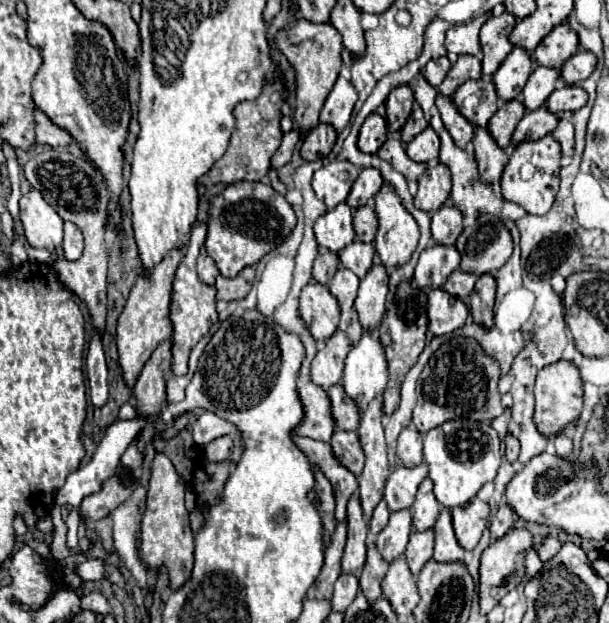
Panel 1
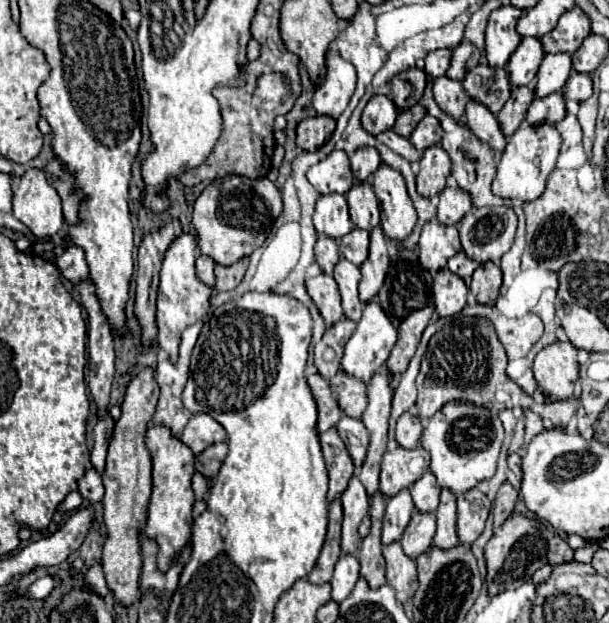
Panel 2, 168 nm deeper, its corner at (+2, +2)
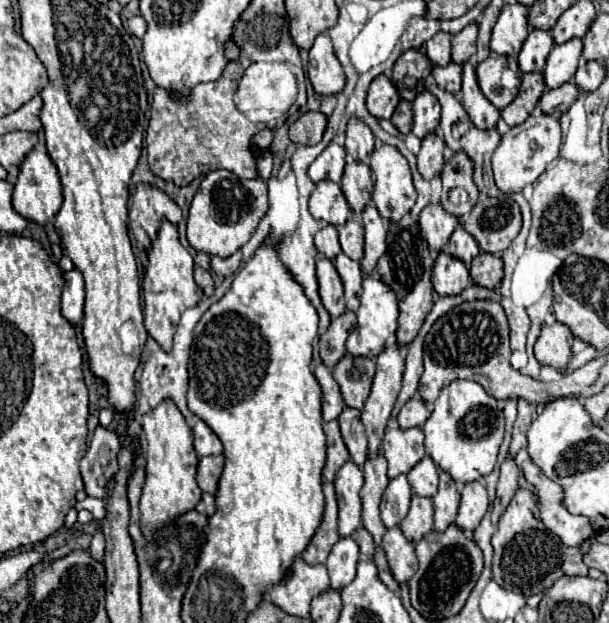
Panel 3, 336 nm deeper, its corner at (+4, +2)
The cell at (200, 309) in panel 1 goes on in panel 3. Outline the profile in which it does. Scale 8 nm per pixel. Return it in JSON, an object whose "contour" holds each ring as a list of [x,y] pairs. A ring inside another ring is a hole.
{"contour":[[[162,219],[156,239],[152,241],[144,263],[144,279],[142,279],[142,293],[144,293],[144,325],[150,337],[154,337],[164,351],[172,349],[172,335],[176,333],[176,325],[180,315],[188,309],[198,305],[202,299],[202,289],[194,283],[194,261],[192,255],[182,247],[178,241],[176,225]]]}

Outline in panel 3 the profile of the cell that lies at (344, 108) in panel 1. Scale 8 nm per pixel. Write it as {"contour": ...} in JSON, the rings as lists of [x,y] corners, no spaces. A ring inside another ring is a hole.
{"contour":[[[320,33],[310,47],[308,77],[314,91],[320,95],[336,95],[344,87],[344,71],[334,55],[332,41],[326,33]]]}

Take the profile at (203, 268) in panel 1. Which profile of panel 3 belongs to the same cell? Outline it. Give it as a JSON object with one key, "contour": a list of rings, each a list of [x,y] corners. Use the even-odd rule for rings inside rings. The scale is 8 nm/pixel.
{"contour":[[[196,267],[194,279],[196,279],[198,287],[202,287],[202,291],[204,291],[206,295],[212,295],[212,293],[214,293],[214,281],[212,281],[210,271],[206,271],[206,269],[202,269],[202,267]]]}

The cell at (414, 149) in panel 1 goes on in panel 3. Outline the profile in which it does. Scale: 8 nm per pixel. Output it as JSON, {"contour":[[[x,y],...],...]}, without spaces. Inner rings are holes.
{"contour":[[[422,91],[412,101],[414,109],[414,127],[412,133],[418,137],[424,137],[426,133],[432,133],[440,123],[440,103],[430,91]]]}

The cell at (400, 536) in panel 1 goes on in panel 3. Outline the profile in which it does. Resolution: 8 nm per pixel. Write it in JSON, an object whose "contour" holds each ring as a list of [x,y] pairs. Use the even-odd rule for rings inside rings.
{"contour":[[[398,475],[396,479],[392,479],[390,485],[386,487],[382,503],[380,503],[382,521],[388,529],[396,527],[406,517],[410,499],[412,499],[412,489],[410,489],[406,475]]]}

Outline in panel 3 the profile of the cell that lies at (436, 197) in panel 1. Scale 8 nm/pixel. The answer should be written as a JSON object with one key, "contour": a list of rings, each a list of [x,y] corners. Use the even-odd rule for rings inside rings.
{"contour":[[[428,133],[422,139],[422,147],[418,151],[418,171],[424,179],[432,179],[444,167],[444,139],[438,133]]]}

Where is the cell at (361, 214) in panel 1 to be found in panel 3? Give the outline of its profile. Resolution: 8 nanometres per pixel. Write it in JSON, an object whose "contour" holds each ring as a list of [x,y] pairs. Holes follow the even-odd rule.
{"contour":[[[348,161],[344,167],[342,175],[342,191],[356,215],[362,213],[362,209],[370,203],[372,199],[372,171],[364,161]]]}

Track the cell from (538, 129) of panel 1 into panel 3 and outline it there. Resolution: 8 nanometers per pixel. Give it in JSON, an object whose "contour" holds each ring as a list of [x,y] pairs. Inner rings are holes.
{"contour":[[[568,81],[556,89],[548,89],[544,91],[538,107],[542,109],[542,113],[552,115],[552,117],[560,117],[562,113],[566,113],[570,109],[570,105],[578,99],[580,89],[576,87],[574,81]]]}

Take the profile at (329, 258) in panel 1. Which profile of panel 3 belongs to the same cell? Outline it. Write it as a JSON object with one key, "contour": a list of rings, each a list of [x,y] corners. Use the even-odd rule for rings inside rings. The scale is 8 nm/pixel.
{"contour":[[[324,225],[318,233],[316,233],[316,247],[318,247],[318,251],[320,251],[320,255],[324,255],[324,257],[328,257],[328,259],[334,259],[340,251],[342,251],[342,247],[340,247],[340,243],[338,243],[338,231],[336,231],[336,227],[332,227],[332,225]]]}

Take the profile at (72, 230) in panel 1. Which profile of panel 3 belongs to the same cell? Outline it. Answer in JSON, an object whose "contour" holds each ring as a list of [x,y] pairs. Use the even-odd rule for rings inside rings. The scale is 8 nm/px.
{"contour":[[[78,269],[64,273],[64,289],[62,289],[62,315],[76,327],[82,319],[82,305],[84,305],[84,279]]]}

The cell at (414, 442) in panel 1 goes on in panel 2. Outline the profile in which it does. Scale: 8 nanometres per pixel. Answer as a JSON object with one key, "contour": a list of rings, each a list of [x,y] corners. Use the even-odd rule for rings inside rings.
{"contour":[[[404,413],[398,419],[396,425],[396,441],[400,447],[416,447],[422,435],[422,421],[412,415],[412,413]]]}

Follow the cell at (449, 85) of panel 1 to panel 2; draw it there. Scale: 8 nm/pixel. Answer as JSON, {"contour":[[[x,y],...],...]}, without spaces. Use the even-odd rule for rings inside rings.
{"contour":[[[462,41],[452,51],[452,61],[450,61],[450,69],[446,71],[446,77],[454,81],[462,81],[466,73],[472,71],[478,63],[480,63],[480,51],[472,43]]]}

